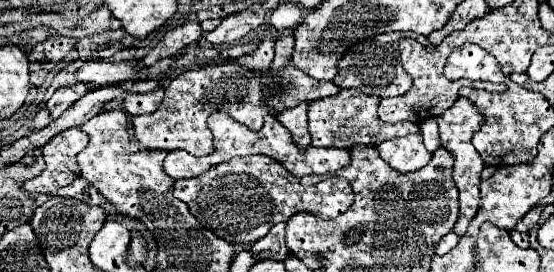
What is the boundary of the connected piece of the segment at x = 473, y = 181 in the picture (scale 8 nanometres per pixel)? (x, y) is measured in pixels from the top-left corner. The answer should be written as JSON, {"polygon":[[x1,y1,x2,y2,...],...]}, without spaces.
{"polygon":[[458,97,450,109,446,109,442,115,436,117,442,147,446,147,454,157,454,173,452,175,454,175,454,183,460,191,460,217,454,227,454,233,460,237,466,233,466,227,470,225,470,221,474,219,474,215,478,211,478,195,480,195,478,185,480,185,480,173,484,169,484,161,478,155,478,151,474,151,474,147,472,147,472,135,484,125,482,117,484,115,480,113,480,109,470,99,464,99,464,97]]}

